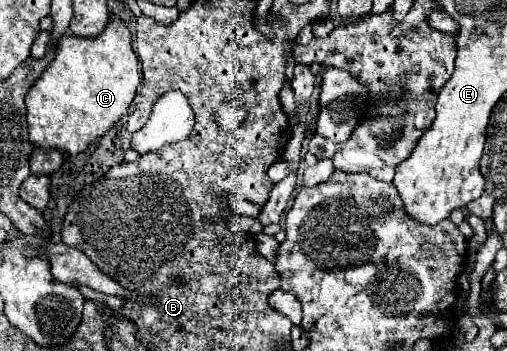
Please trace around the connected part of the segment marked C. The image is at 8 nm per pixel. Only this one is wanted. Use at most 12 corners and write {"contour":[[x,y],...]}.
{"contour":[[130,31],[64,35],[26,95],[32,145],[76,157],[140,85]]}

